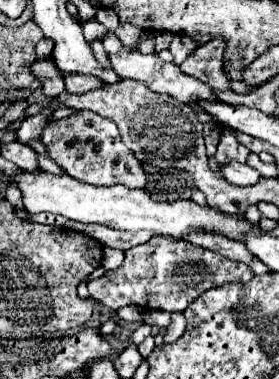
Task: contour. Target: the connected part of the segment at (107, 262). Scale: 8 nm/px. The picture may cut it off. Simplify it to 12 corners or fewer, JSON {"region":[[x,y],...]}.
{"region":[[103,249],[103,267],[117,269],[123,263],[123,251]]}

